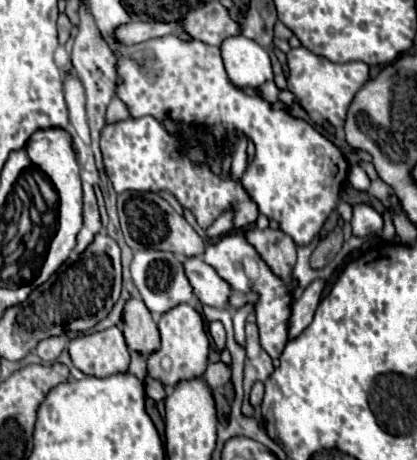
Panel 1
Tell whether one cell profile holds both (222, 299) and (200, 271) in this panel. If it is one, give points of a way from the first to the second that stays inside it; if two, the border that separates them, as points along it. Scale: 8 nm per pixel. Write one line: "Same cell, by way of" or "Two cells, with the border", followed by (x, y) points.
Same cell, by way of (214, 286)

